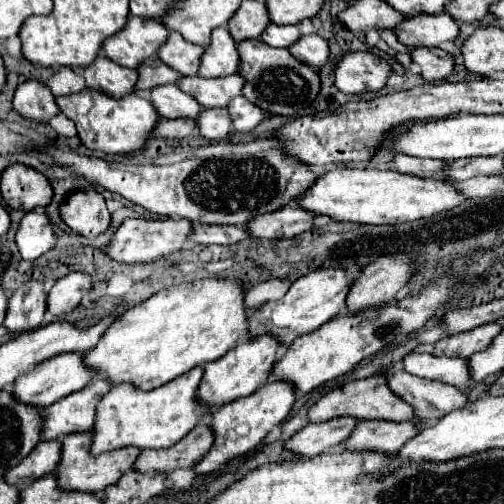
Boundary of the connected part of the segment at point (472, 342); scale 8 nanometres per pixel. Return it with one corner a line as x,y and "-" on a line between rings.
490,322
490,324
478,326
474,330
454,334
446,340
434,342
434,344
420,344
414,352
434,354
434,356
472,356
474,352
486,350
500,332
502,332
502,324

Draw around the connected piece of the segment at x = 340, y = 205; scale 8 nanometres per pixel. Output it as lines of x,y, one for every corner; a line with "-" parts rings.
332,168
324,172
306,192
296,198
298,208
314,214
324,214
334,222
358,224
402,224
418,218
434,216
464,202
466,196
456,192
444,180
422,180
390,170
376,168

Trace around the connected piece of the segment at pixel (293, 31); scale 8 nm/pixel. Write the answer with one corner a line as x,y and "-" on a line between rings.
268,24
268,28
260,36
262,42
274,48
288,48
298,38
300,38
300,32
296,26
276,26
276,24

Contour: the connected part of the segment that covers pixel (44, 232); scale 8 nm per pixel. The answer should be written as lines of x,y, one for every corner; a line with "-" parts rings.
26,212
16,230
16,246
24,260
36,260
54,248
54,230
42,212

